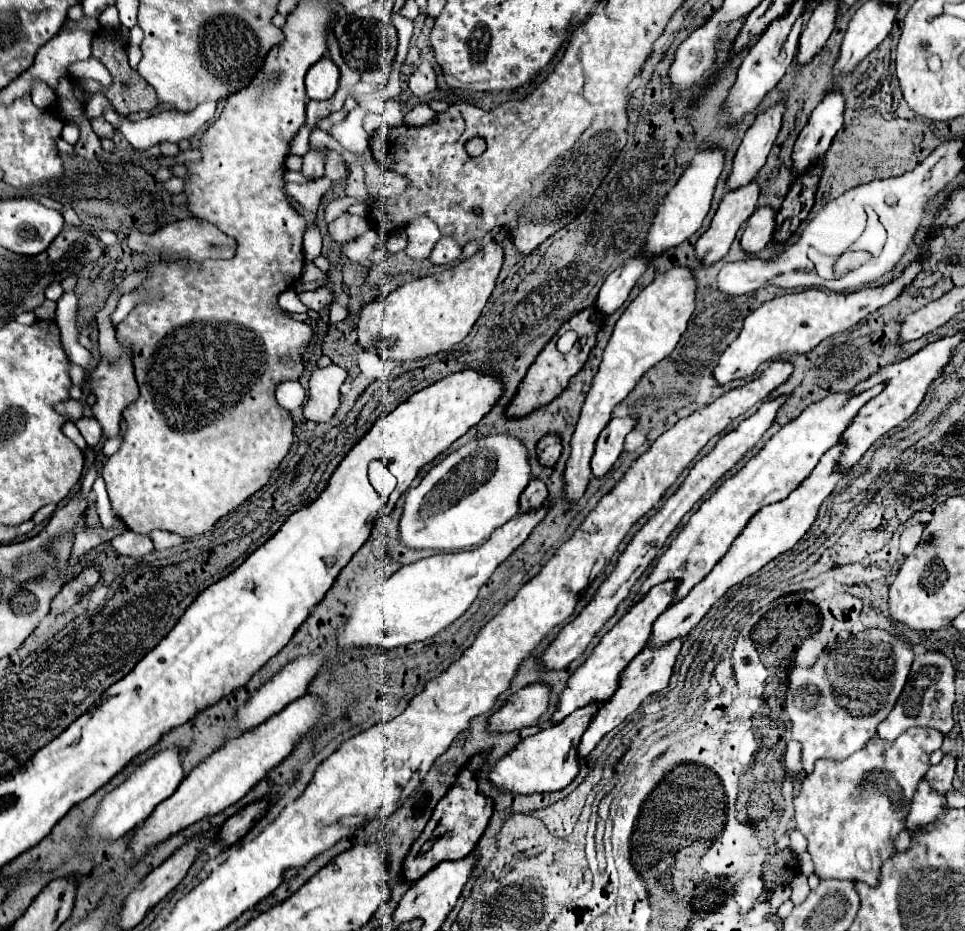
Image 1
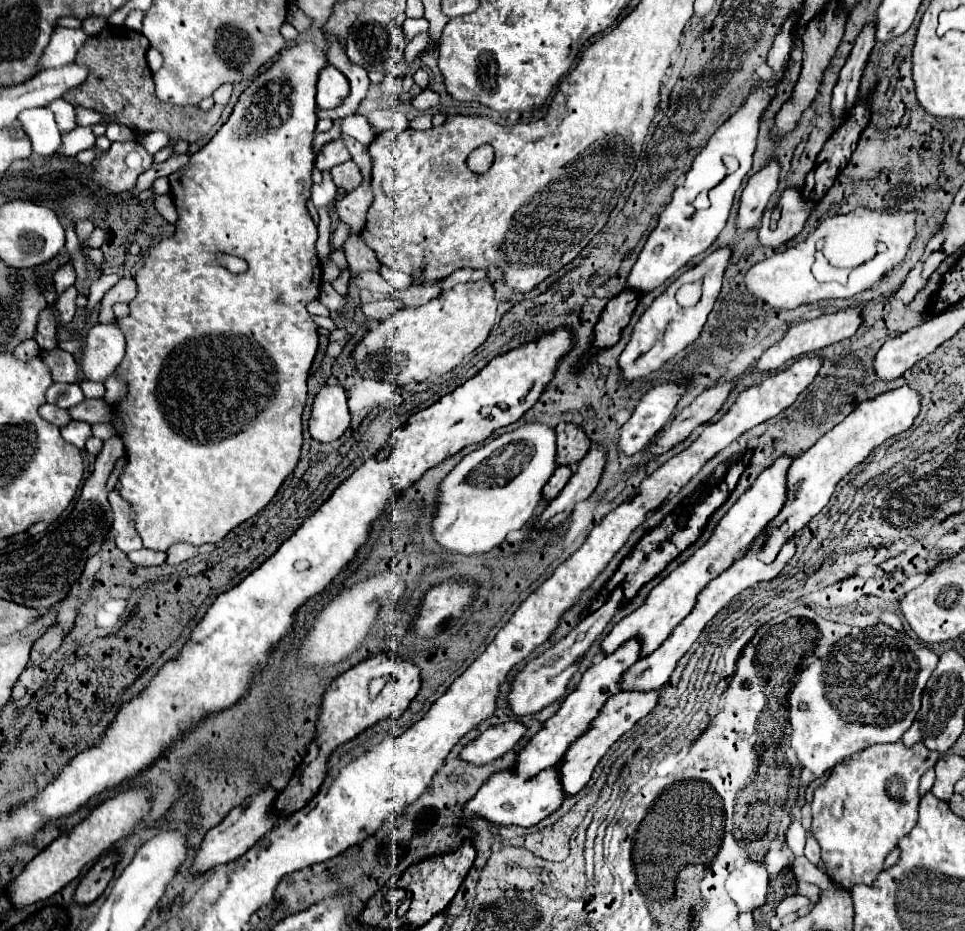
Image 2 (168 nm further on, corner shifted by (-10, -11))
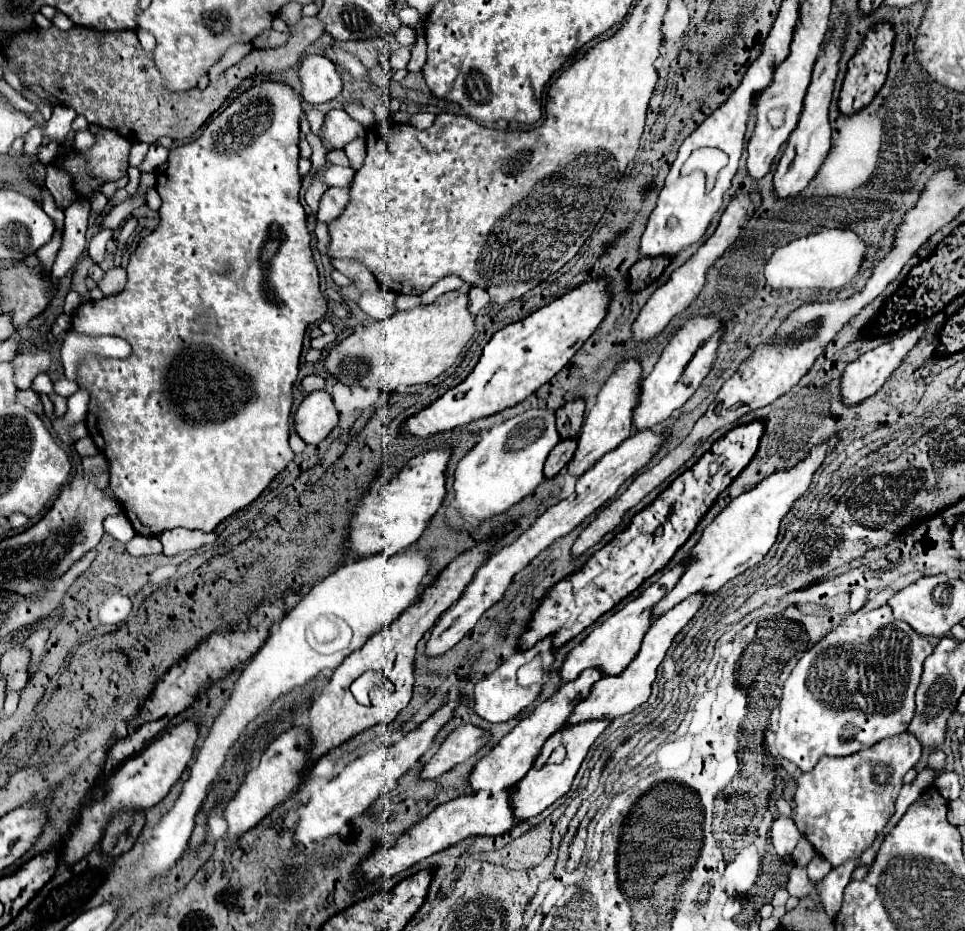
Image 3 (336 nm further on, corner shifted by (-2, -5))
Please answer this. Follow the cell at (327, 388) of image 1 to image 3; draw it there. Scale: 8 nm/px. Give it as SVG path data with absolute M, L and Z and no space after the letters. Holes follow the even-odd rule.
M314 391L306 395L294 413L294 429L304 443L318 445L338 425L338 411L334 409L328 391Z

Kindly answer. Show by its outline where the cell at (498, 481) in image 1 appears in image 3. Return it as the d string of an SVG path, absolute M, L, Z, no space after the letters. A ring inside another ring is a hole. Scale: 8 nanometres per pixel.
M530 409L492 427L456 467L454 489L460 515L478 521L490 519L530 495L544 479L544 461L558 441L560 433L556 429L556 417L546 409Z

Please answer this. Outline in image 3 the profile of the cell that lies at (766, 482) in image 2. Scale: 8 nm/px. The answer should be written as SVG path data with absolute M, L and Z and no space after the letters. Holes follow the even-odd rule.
M684 563L676 565L674 569L666 571L654 585L650 585L638 599L630 601L624 609L616 611L612 617L608 617L602 625L598 625L580 645L576 645L564 659L562 667L560 667L560 681L568 683L574 681L584 669L598 669L602 675L606 677L614 677L616 673L622 673L622 669L626 669L626 665L636 657L642 637L646 633L646 629L650 627L650 623L654 621L652 617L652 607L654 603L658 603L670 589L672 585L676 585L678 575L682 575L680 571L684 569Z

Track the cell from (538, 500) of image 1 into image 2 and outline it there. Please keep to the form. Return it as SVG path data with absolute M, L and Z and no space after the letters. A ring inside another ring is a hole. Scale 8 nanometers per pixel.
M556 467L554 475L552 475L552 477L550 477L550 481L546 483L546 487L542 489L544 499L546 499L546 501L550 501L550 499L558 497L558 493L560 493L560 491L564 489L564 485L568 483L570 475L572 475L572 469L570 469L570 467Z

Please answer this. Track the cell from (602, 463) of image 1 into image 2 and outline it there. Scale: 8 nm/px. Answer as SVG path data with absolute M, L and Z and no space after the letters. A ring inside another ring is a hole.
M664 383L650 389L636 405L632 417L620 427L618 451L622 455L634 455L642 451L666 425L682 395L684 383Z

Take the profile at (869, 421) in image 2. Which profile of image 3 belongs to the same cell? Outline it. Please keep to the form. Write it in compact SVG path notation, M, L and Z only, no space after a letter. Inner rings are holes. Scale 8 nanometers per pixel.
M834 435L828 443L822 443L820 447L816 447L810 453L810 457L806 461L802 461L798 467L794 467L790 471L774 473L774 475L766 477L766 481L762 481L762 485L750 489L750 493L742 493L740 497L730 501L730 505L726 505L722 509L722 513L714 517L714 521L702 531L698 543L688 551L688 555L684 559L686 569L684 569L682 577L678 579L674 589L668 591L662 597L662 601L658 601L654 605L654 617L660 617L662 613L670 611L672 607L676 607L680 601L688 599L694 593L702 593L702 595L716 593L726 581L740 575L748 567L758 565L766 557L770 547L776 543L780 521L790 511L792 503L810 487L814 471L824 461L824 455L830 449L834 449L836 445L838 445L838 437Z

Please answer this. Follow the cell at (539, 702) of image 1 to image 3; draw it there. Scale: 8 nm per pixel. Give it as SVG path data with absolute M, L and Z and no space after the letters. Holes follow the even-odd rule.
M460 725L456 727L440 745L436 755L422 767L420 779L436 779L456 767L458 763L470 759L484 743L490 739L490 733L486 733L480 727L474 725Z

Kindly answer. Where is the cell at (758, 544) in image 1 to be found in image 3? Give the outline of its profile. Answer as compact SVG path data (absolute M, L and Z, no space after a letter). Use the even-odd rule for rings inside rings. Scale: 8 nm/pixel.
M700 593L694 595L694 597L688 597L686 601L678 603L674 609L670 609L668 613L664 613L662 617L654 619L652 625L650 625L650 629L646 631L646 635L642 639L642 647L640 647L638 655L630 661L630 665L620 675L616 675L616 677L602 677L600 681L596 681L594 687L592 687L592 691L590 691L590 695L574 707L572 715L566 719L566 723L562 725L562 729L578 725L578 723L584 723L584 721L598 721L598 719L610 719L612 721L612 719L618 719L618 717L634 711L644 701L648 701L648 697L650 697L650 685L656 679L656 669L658 669L660 661L664 659L668 647L672 645L674 635L694 617L694 613L700 609L700 605L702 605L704 599L706 597L700 595Z

